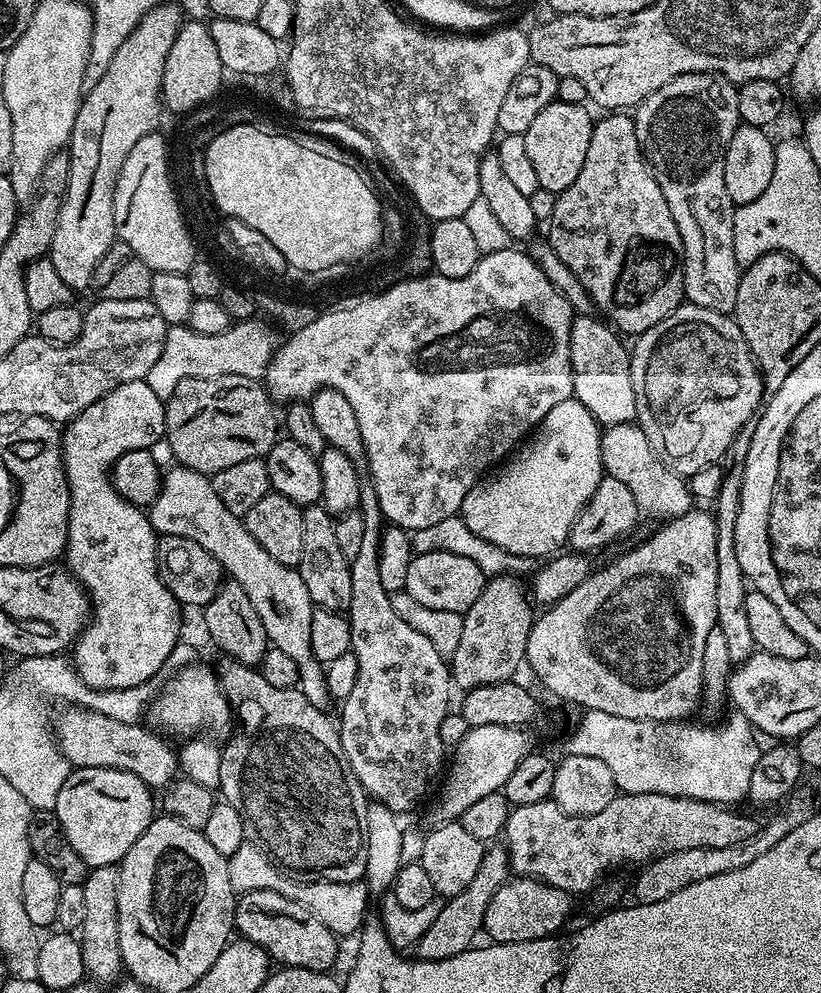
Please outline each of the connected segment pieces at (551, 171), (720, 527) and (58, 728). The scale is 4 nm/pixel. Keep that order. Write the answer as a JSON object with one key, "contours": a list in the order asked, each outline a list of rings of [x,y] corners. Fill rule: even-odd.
{"contours":[[[[556,100],[550,106],[546,106],[546,110],[542,110],[538,118],[534,118],[530,130],[524,132],[526,155],[530,157],[530,163],[538,174],[541,188],[559,194],[566,190],[566,186],[574,183],[574,178],[578,178],[582,162],[586,162],[586,150],[590,146],[590,134],[594,123],[594,116],[586,109],[584,104],[567,104]]],[[[750,419],[744,423],[742,430],[730,442],[724,452],[722,461],[723,474],[721,489],[714,499],[714,515],[716,517],[716,553],[718,554],[718,582],[714,597],[716,607],[716,627],[722,630],[723,636],[730,650],[730,658],[734,662],[745,660],[751,656],[756,643],[750,635],[750,625],[746,619],[746,594],[750,590],[741,564],[738,563],[738,550],[734,542],[734,526],[738,522],[740,513],[740,499],[742,498],[742,474],[746,466],[746,454],[750,454],[750,442],[754,438],[756,420]]],[[[68,706],[63,709],[60,721],[55,721],[54,735],[56,743],[73,769],[113,768],[126,770],[153,790],[167,789],[178,776],[178,752],[170,748],[155,731],[143,728],[143,723],[127,724],[118,722],[106,714],[92,712],[88,708]],[[160,788],[160,789],[159,789]]]]}

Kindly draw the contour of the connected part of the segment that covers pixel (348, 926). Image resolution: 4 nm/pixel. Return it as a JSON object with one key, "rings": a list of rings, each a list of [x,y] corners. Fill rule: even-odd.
{"rings":[[[245,842],[242,846],[238,846],[238,850],[234,850],[234,854],[227,857],[227,861],[230,886],[232,891],[237,894],[254,890],[274,890],[278,894],[306,906],[306,910],[310,910],[318,918],[322,918],[322,922],[326,922],[326,926],[330,926],[330,930],[340,938],[345,938],[344,936],[350,935],[351,932],[359,933],[365,923],[364,911],[367,910],[368,899],[370,899],[367,883],[347,884],[346,882],[326,882],[325,880],[301,882],[299,879],[289,878],[273,863],[268,853],[263,852],[254,842]]]}

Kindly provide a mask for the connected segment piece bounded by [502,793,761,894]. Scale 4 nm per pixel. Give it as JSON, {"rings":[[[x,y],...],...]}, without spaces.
{"rings":[[[623,793],[617,794],[610,806],[598,810],[598,814],[568,816],[549,798],[542,802],[534,802],[530,806],[513,807],[502,833],[502,843],[508,850],[510,866],[516,876],[528,876],[532,880],[546,882],[558,890],[577,894],[576,892],[588,892],[592,887],[595,889],[601,883],[599,880],[619,864],[643,866],[666,852],[738,846],[748,838],[754,838],[754,834],[760,832],[761,825],[756,824],[754,817],[735,811],[738,810],[732,806],[692,800],[690,797],[658,793]]]}

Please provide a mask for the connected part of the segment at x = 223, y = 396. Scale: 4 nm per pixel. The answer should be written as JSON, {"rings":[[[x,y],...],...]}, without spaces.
{"rings":[[[222,374],[210,378],[186,378],[174,386],[174,394],[164,405],[164,440],[181,468],[211,474],[226,470],[237,462],[258,460],[268,455],[278,439],[278,408],[260,380],[242,378],[238,374]]]}

